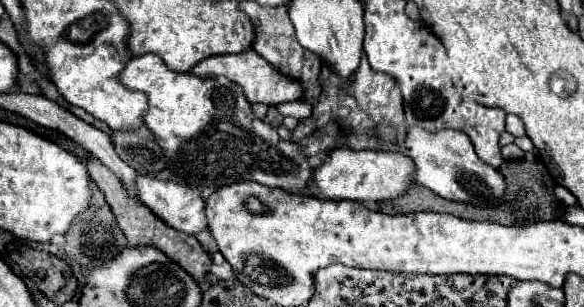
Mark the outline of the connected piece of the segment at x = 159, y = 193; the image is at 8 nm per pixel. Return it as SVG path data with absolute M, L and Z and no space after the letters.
M139 176L137 180L137 190L139 190L139 200L155 214L159 216L163 222L167 222L171 228L181 230L185 234L199 234L207 228L205 224L205 216L203 216L203 198L199 196L199 192L195 188L187 188L175 182L167 182L167 180L157 180L151 176Z

